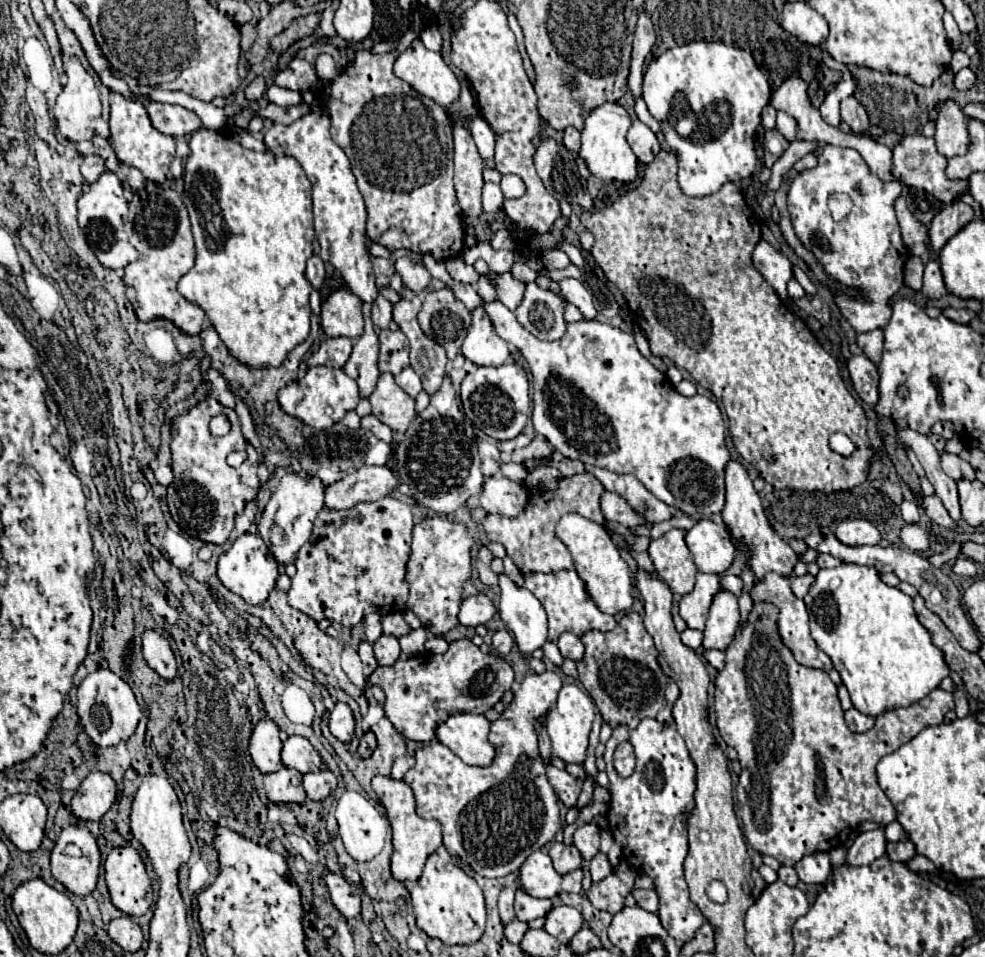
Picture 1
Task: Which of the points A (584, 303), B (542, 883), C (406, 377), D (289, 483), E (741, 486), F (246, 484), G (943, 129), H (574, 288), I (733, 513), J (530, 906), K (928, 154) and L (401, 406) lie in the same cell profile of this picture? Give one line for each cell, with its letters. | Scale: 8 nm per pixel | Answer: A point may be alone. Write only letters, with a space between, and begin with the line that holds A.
A H
B
C
D
E I
F
G
J
K
L

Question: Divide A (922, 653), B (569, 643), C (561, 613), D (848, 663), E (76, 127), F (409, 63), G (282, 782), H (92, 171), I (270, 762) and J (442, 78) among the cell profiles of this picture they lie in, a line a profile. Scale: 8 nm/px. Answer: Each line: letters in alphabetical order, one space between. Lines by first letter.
A D
B
C
E
F J
G
H
I

